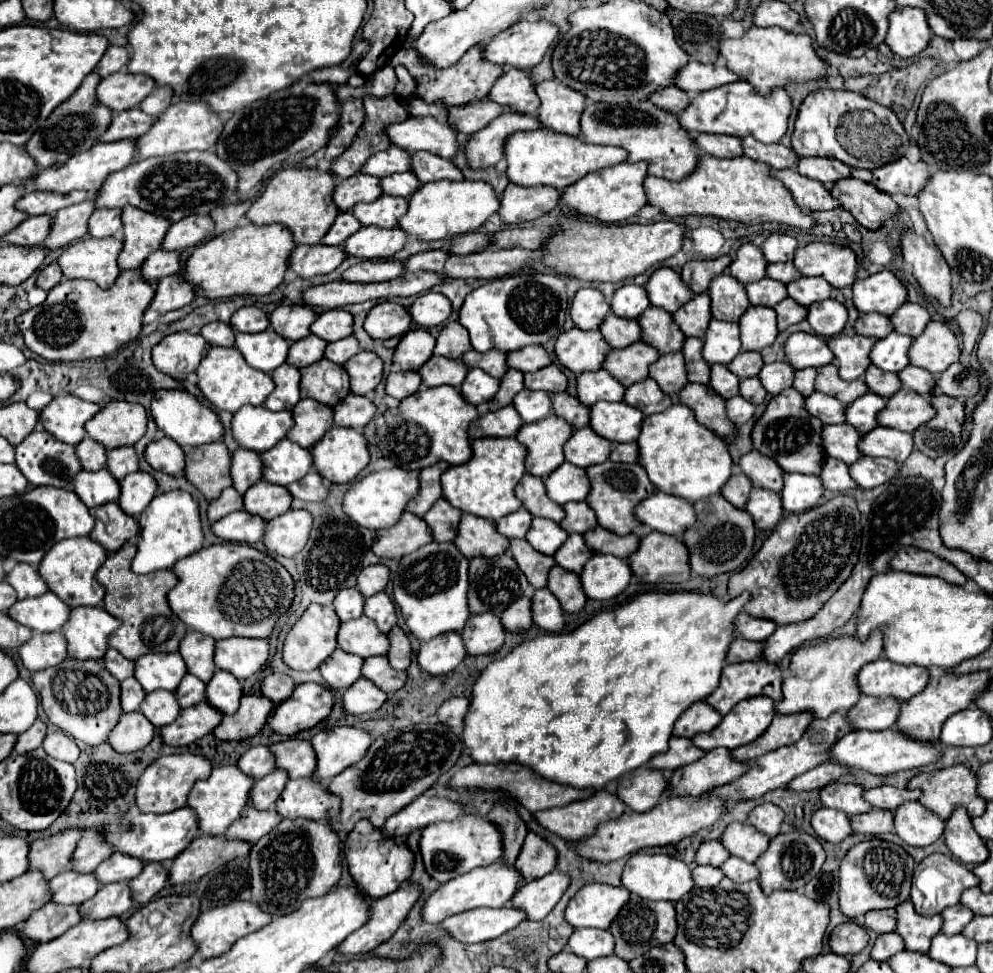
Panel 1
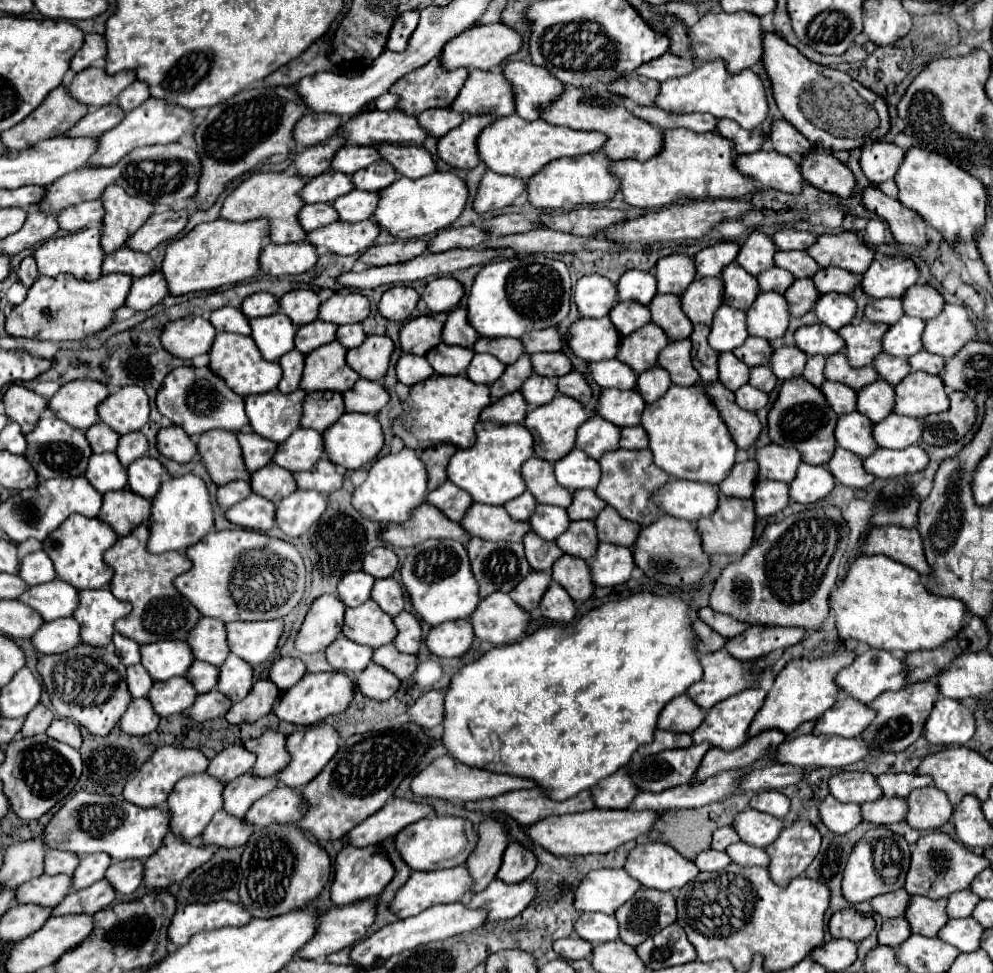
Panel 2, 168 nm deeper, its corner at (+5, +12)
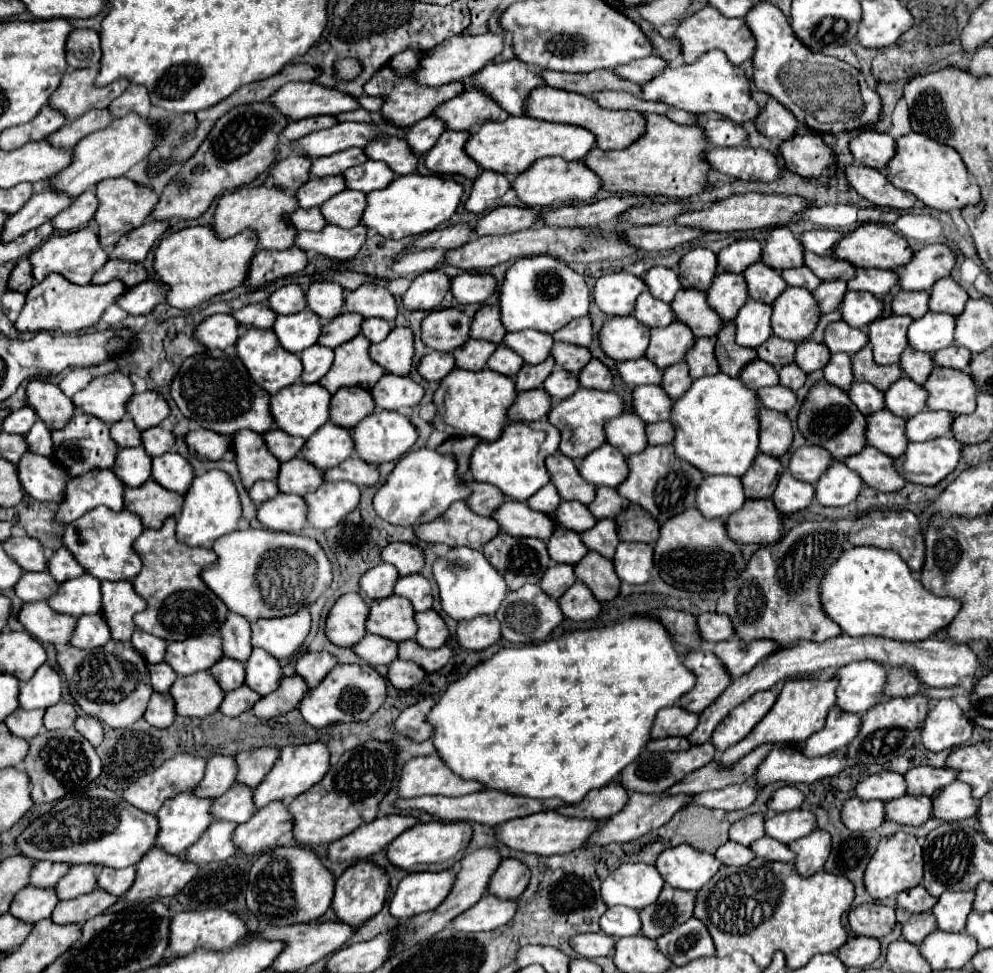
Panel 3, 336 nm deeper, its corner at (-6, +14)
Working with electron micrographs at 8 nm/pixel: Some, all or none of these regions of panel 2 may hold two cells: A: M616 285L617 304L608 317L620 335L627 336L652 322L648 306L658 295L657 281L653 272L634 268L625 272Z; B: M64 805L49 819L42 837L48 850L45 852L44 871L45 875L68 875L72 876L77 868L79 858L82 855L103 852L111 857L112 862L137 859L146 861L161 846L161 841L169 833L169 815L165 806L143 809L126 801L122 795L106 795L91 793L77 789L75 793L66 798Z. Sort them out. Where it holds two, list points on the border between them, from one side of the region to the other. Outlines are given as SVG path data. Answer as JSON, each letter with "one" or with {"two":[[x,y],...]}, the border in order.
{"A":{"two":[[617,302],[619,300],[633,300],[647,306]]},"B":{"two":[[48,850],[60,849],[79,856]]}}

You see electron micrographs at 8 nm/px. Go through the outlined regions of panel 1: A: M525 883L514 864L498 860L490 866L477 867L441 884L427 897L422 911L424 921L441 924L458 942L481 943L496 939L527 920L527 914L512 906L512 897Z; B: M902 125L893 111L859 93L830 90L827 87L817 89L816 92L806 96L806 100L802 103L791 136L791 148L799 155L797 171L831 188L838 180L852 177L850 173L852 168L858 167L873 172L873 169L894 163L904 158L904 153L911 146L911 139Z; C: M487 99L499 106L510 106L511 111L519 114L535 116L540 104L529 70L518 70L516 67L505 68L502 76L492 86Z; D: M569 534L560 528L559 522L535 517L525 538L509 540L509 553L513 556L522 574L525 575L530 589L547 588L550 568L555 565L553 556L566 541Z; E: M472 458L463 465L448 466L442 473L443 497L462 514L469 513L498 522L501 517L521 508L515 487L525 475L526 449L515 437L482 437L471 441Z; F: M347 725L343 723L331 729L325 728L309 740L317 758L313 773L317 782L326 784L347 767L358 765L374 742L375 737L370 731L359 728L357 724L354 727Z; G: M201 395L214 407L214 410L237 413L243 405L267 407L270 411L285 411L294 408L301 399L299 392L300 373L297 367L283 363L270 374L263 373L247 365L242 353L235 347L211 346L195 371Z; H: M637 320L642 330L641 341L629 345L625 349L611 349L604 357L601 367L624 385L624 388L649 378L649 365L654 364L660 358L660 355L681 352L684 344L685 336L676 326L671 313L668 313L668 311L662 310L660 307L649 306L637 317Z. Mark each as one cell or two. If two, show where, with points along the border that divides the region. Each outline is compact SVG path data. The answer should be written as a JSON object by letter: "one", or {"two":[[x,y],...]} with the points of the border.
{"A":{"two":[[508,906],[475,906],[447,916],[441,923]]},"B":{"two":[[799,157],[819,156],[835,158],[851,168]]},"C":"one","D":{"two":[[525,537],[536,550],[552,556]]},"E":"one","F":"one","G":{"two":[[268,374],[271,376],[274,387],[263,404]]},"H":{"two":[[641,342],[653,346],[661,354]]}}

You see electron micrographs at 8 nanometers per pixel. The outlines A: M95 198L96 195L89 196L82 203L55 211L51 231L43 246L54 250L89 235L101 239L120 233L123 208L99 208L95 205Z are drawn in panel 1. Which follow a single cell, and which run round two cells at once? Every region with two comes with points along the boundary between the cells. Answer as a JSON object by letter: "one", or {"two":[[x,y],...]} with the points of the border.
{"A":{"two":[[98,207],[88,219],[87,232],[89,234]]}}

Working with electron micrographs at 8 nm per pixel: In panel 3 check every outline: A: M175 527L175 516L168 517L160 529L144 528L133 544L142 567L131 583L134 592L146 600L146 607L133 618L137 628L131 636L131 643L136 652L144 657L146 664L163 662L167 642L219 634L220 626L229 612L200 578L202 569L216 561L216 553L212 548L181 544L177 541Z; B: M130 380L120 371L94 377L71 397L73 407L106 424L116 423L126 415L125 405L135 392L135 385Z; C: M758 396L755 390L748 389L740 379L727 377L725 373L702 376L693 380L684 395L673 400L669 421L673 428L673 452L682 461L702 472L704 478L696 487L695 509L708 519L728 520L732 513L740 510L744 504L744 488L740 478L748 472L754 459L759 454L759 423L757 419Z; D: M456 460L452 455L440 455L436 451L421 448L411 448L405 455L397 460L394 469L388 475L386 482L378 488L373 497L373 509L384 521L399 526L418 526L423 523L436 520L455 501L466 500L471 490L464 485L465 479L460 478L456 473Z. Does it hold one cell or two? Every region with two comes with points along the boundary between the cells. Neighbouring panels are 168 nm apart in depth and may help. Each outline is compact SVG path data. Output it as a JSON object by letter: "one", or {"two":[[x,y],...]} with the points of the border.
{"A":{"two":[[136,628],[160,636],[167,641]]},"B":"one","C":{"two":[[705,476],[707,474],[727,474],[739,478]]},"D":"one"}

